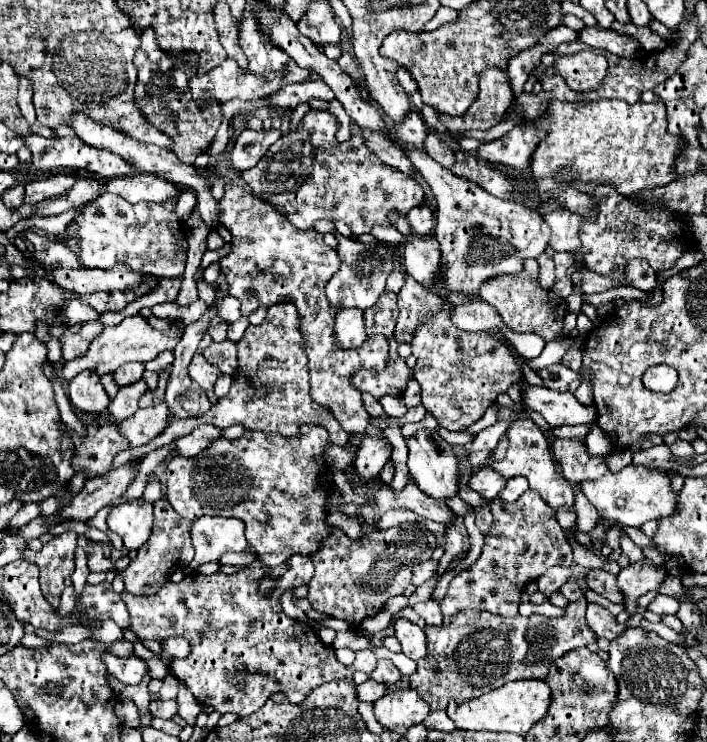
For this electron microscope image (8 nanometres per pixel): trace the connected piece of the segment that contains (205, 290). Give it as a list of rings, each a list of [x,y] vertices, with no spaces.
[[[202,275],[195,276],[195,284],[197,284],[199,298],[201,298],[203,302],[207,302],[207,304],[213,304],[213,302],[215,302],[215,290],[213,290],[213,286],[207,284],[207,282],[203,280]]]

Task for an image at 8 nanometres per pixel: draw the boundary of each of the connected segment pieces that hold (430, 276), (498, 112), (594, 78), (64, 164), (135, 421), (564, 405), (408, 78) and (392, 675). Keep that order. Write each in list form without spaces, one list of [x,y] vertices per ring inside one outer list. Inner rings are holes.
[[[389,214],[389,222],[407,238],[405,244],[405,270],[411,274],[417,282],[431,286],[437,280],[439,274],[439,258],[441,250],[437,246],[437,240],[419,238],[409,230],[409,222],[405,222],[403,214]]]
[[[489,66],[481,74],[479,96],[471,104],[471,108],[459,118],[443,114],[441,122],[449,130],[457,130],[457,132],[489,130],[491,126],[501,122],[501,118],[507,114],[513,100],[515,96],[509,86],[509,74],[505,74],[495,66]]]
[[[585,50],[573,56],[561,56],[555,66],[567,84],[577,92],[593,90],[607,74],[607,60],[601,52]]]
[[[31,134],[25,138],[27,148],[33,152],[33,166],[43,170],[43,172],[55,172],[61,168],[71,168],[71,170],[87,170],[91,174],[97,174],[101,178],[113,178],[113,176],[129,176],[135,172],[133,166],[129,166],[127,162],[123,162],[117,154],[107,152],[107,150],[97,150],[93,146],[83,144],[77,136],[53,136],[53,138],[43,138],[37,134]]]
[[[161,402],[145,410],[139,408],[131,418],[119,422],[119,428],[131,446],[143,446],[167,428],[169,418],[171,418],[171,412],[167,404]]]
[[[523,386],[521,402],[525,408],[537,410],[551,426],[577,426],[597,420],[597,410],[581,406],[571,392],[555,392],[545,386]]]
[[[399,68],[397,70],[397,78],[399,78],[399,84],[405,88],[405,92],[411,96],[415,90],[417,90],[417,84],[415,84],[415,78],[405,70],[405,68]]]
[[[380,659],[377,662],[375,672],[371,674],[371,678],[373,678],[375,682],[379,682],[379,684],[391,688],[391,686],[395,686],[395,684],[401,680],[401,672],[397,670],[395,664],[391,663],[391,660]]]

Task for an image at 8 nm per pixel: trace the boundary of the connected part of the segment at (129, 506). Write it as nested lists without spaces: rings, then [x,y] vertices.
[[[139,500],[125,502],[113,508],[107,516],[107,526],[111,532],[119,534],[127,550],[139,550],[149,534],[153,524],[153,506]]]

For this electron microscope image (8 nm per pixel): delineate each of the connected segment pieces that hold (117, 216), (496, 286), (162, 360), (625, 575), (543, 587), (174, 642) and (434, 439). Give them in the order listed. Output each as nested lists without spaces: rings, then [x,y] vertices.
[[[103,194],[91,204],[87,204],[69,224],[67,224],[67,236],[75,238],[79,244],[79,260],[85,268],[109,268],[113,264],[129,264],[131,268],[143,268],[143,272],[149,272],[157,278],[177,278],[185,270],[185,258],[187,258],[187,240],[183,234],[183,228],[179,220],[173,214],[175,198],[157,204],[157,202],[139,202],[131,204],[115,194]]]
[[[527,260],[525,268],[519,276],[497,276],[497,278],[493,278],[481,286],[479,296],[501,314],[501,318],[509,330],[533,332],[533,334],[539,334],[545,342],[563,340],[569,336],[563,332],[567,302],[561,296],[557,296],[555,292],[541,288],[539,278],[537,278],[537,270],[539,270],[537,262]]]
[[[167,350],[161,352],[155,359],[145,362],[145,370],[159,374],[168,364],[174,361],[174,355],[172,353],[173,351]]]
[[[643,560],[637,564],[629,564],[617,576],[617,584],[625,594],[627,612],[635,612],[635,600],[651,590],[657,590],[667,578],[665,566],[655,566],[651,560]]]
[[[555,566],[553,570],[547,570],[547,572],[537,580],[537,586],[539,586],[539,592],[551,596],[551,594],[557,592],[567,580],[571,580],[571,568]]]
[[[170,638],[163,644],[163,662],[169,664],[171,658],[177,658],[177,656],[185,656],[189,654],[189,644],[187,640],[183,638]]]
[[[419,428],[411,438],[405,440],[407,442],[407,448],[409,448],[409,458],[407,458],[407,466],[409,466],[409,472],[413,474],[417,486],[437,498],[437,500],[443,500],[443,498],[449,498],[449,496],[457,496],[457,474],[459,474],[459,460],[457,460],[457,454],[453,450],[451,444],[447,444],[439,432],[431,432],[427,428]]]

